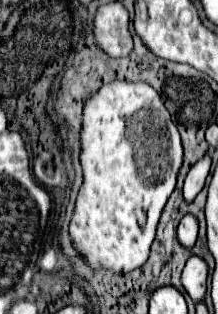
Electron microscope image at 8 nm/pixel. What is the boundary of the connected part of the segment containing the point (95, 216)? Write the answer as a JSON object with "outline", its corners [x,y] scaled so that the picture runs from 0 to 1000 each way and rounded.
{"outline":[[[505,258],[394,315],[367,411],[367,525],[385,576],[358,602],[312,748],[339,793],[385,812],[394,838],[431,863],[505,857],[578,876],[670,838],[743,666],[807,596],[835,500],[844,481],[817,404],[789,392],[780,360],[697,271],[661,258]]]}

